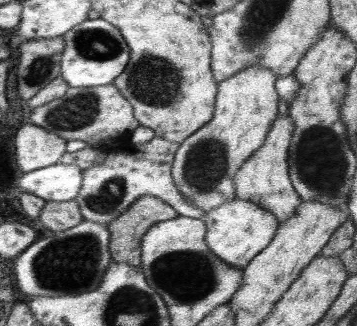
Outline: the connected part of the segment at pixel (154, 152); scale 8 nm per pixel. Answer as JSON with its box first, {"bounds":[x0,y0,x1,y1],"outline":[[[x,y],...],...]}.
{"bounds":[75,136,206,227],"outline":[[[159,136],[144,144],[134,144],[126,138],[109,149],[109,156],[103,163],[83,169],[82,186],[75,198],[83,220],[106,227],[144,196],[159,198],[179,216],[203,219],[206,213],[192,205],[192,201],[188,201],[188,198],[178,191],[171,175],[171,166],[179,146],[177,142]]]}

